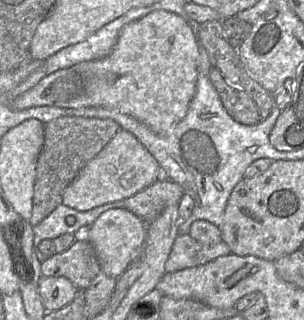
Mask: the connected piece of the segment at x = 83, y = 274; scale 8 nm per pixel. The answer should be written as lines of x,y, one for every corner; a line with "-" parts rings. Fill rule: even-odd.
75,240
67,250
56,253
41,263
43,276
65,277
79,290
86,289
100,272
98,257
89,240

